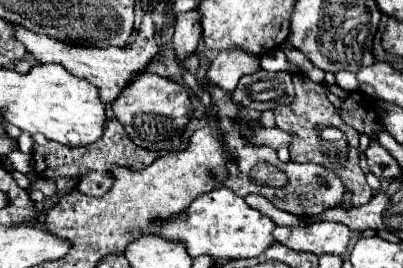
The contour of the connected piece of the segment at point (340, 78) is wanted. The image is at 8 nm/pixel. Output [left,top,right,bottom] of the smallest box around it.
[335,71,359,89]

